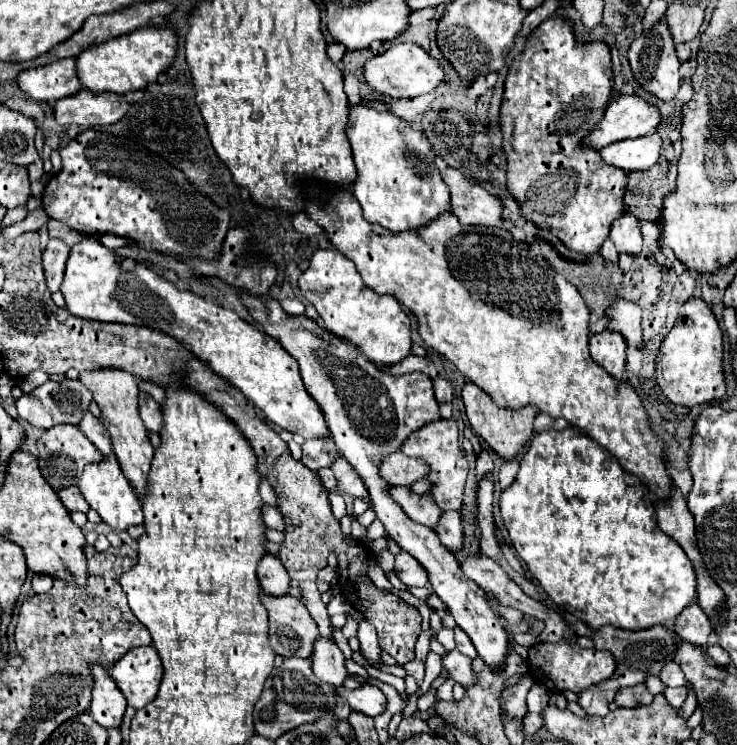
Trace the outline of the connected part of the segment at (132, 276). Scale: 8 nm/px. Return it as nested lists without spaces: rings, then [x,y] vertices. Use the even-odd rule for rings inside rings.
[[[82,236],[82,240],[72,246],[60,292],[66,298],[68,312],[76,314],[80,318],[148,326],[154,330],[162,330],[172,338],[178,338],[196,358],[210,362],[210,366],[216,374],[230,380],[232,386],[236,386],[248,400],[252,400],[252,404],[258,410],[262,410],[272,424],[276,424],[292,434],[298,434],[302,438],[312,438],[312,440],[314,438],[316,440],[330,438],[330,430],[326,426],[324,412],[306,392],[296,360],[282,348],[282,344],[278,344],[276,338],[272,338],[272,336],[264,334],[262,330],[254,328],[252,324],[244,322],[236,312],[216,306],[212,302],[206,302],[204,298],[192,294],[190,290],[178,290],[176,286],[172,286],[172,282],[166,282],[162,276],[152,272],[148,266],[142,266],[132,258],[124,258],[124,256],[104,248],[94,236]]]

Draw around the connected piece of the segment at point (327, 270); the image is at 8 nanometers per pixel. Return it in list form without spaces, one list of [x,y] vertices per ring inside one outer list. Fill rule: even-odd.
[[[336,248],[316,250],[312,254],[308,268],[298,278],[298,288],[302,296],[314,304],[318,316],[324,320],[324,328],[338,338],[348,338],[368,360],[376,364],[396,364],[410,352],[410,318],[402,312],[400,302],[366,288],[354,262],[342,256]]]

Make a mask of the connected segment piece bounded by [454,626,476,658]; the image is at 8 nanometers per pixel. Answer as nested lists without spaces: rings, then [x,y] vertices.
[[[456,626],[456,628],[454,628],[454,634],[456,634],[456,650],[465,656],[476,658],[476,648],[474,648],[472,640],[466,636],[466,632]]]

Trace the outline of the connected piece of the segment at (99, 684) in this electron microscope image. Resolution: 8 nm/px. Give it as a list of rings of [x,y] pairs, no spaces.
[[[90,662],[90,672],[92,672],[92,704],[90,704],[90,714],[92,718],[106,726],[106,728],[118,728],[126,710],[126,698],[98,662]]]

